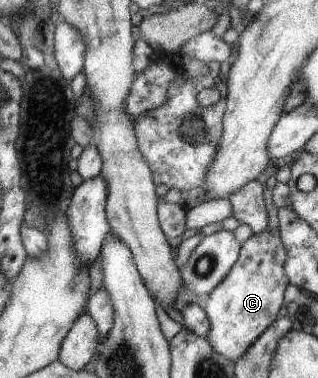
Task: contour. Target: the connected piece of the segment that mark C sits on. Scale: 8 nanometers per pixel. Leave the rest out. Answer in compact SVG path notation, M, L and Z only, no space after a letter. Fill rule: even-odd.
M267 227L242 241L237 259L225 277L208 291L204 310L209 327L205 339L212 350L230 362L241 357L265 328L271 325L279 307L285 305L283 290L288 284L283 269L285 258L285 248L278 231L270 232Z

